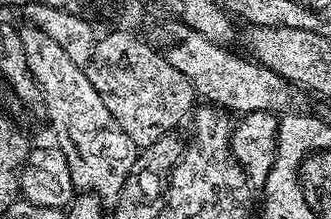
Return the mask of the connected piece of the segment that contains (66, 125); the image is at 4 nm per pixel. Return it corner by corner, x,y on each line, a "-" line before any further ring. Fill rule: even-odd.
35,23
19,30
22,58
39,93
38,101
44,104
44,117
52,128
55,144
66,154
66,163
70,163
70,179
74,179
74,187
81,194
93,194
104,203
115,202
119,193
124,191
124,184
136,162
138,146
130,140
125,126
118,124
110,111
106,111
106,103
102,103
102,95
94,91
94,83
90,83
87,72
66,55
50,35
43,34

